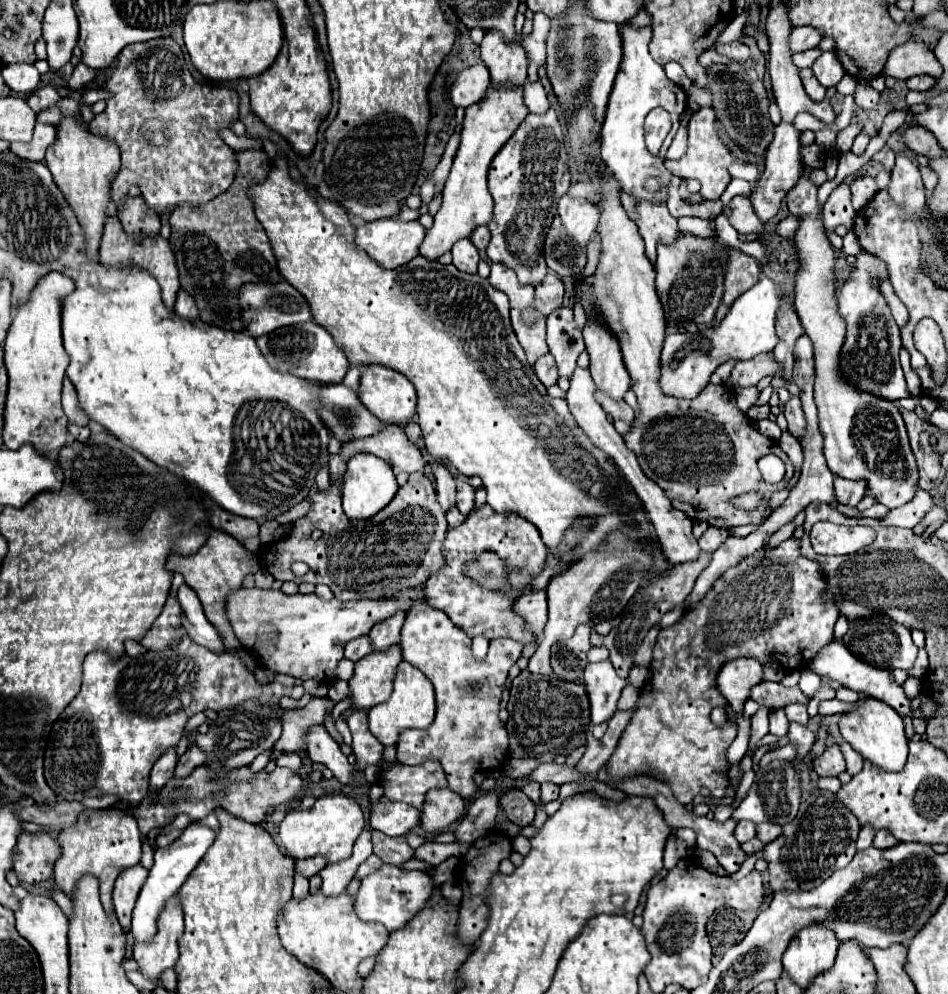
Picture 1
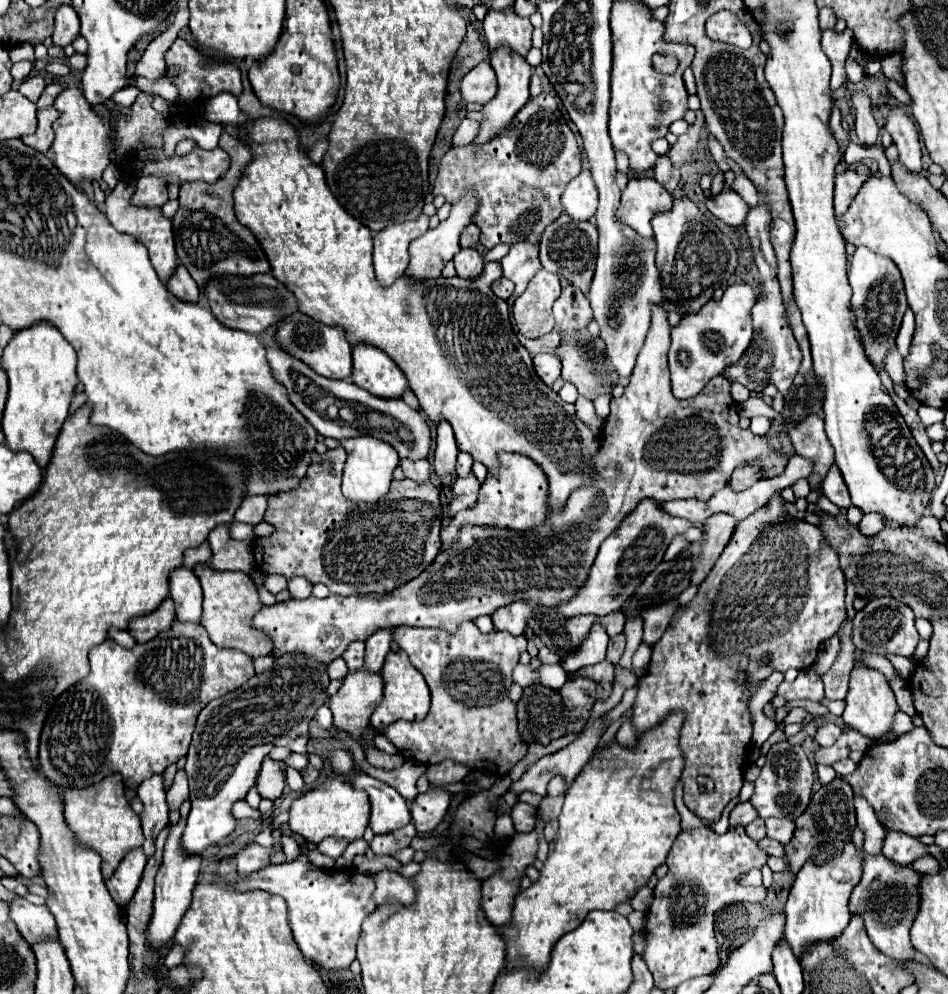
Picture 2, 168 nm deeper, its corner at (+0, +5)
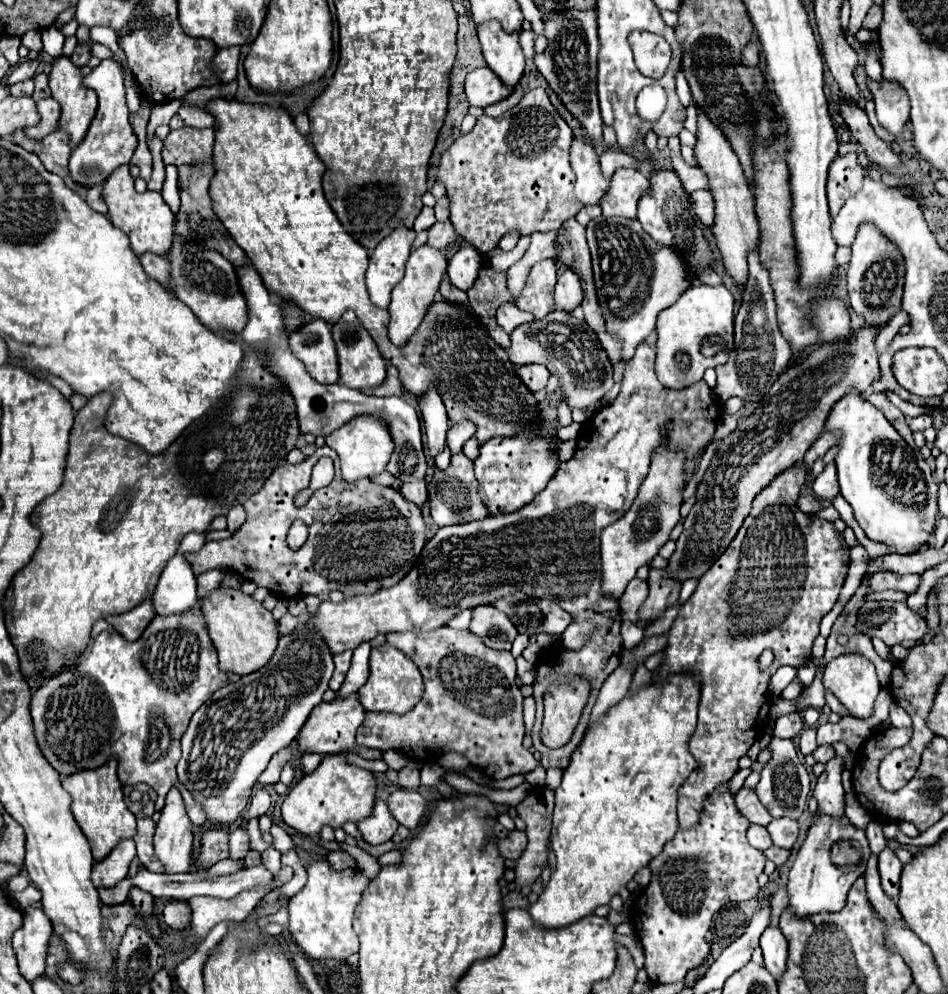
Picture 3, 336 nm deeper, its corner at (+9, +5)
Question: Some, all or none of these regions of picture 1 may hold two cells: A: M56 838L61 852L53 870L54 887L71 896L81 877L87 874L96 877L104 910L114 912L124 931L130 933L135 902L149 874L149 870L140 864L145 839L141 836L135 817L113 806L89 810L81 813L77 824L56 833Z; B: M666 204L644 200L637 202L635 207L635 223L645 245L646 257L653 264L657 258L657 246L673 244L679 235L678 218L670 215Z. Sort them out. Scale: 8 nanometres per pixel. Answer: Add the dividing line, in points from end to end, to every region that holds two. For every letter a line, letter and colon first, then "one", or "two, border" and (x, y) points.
A: two, border (139, 864), (125, 868), (116, 877), (111, 892), (113, 911)
B: one

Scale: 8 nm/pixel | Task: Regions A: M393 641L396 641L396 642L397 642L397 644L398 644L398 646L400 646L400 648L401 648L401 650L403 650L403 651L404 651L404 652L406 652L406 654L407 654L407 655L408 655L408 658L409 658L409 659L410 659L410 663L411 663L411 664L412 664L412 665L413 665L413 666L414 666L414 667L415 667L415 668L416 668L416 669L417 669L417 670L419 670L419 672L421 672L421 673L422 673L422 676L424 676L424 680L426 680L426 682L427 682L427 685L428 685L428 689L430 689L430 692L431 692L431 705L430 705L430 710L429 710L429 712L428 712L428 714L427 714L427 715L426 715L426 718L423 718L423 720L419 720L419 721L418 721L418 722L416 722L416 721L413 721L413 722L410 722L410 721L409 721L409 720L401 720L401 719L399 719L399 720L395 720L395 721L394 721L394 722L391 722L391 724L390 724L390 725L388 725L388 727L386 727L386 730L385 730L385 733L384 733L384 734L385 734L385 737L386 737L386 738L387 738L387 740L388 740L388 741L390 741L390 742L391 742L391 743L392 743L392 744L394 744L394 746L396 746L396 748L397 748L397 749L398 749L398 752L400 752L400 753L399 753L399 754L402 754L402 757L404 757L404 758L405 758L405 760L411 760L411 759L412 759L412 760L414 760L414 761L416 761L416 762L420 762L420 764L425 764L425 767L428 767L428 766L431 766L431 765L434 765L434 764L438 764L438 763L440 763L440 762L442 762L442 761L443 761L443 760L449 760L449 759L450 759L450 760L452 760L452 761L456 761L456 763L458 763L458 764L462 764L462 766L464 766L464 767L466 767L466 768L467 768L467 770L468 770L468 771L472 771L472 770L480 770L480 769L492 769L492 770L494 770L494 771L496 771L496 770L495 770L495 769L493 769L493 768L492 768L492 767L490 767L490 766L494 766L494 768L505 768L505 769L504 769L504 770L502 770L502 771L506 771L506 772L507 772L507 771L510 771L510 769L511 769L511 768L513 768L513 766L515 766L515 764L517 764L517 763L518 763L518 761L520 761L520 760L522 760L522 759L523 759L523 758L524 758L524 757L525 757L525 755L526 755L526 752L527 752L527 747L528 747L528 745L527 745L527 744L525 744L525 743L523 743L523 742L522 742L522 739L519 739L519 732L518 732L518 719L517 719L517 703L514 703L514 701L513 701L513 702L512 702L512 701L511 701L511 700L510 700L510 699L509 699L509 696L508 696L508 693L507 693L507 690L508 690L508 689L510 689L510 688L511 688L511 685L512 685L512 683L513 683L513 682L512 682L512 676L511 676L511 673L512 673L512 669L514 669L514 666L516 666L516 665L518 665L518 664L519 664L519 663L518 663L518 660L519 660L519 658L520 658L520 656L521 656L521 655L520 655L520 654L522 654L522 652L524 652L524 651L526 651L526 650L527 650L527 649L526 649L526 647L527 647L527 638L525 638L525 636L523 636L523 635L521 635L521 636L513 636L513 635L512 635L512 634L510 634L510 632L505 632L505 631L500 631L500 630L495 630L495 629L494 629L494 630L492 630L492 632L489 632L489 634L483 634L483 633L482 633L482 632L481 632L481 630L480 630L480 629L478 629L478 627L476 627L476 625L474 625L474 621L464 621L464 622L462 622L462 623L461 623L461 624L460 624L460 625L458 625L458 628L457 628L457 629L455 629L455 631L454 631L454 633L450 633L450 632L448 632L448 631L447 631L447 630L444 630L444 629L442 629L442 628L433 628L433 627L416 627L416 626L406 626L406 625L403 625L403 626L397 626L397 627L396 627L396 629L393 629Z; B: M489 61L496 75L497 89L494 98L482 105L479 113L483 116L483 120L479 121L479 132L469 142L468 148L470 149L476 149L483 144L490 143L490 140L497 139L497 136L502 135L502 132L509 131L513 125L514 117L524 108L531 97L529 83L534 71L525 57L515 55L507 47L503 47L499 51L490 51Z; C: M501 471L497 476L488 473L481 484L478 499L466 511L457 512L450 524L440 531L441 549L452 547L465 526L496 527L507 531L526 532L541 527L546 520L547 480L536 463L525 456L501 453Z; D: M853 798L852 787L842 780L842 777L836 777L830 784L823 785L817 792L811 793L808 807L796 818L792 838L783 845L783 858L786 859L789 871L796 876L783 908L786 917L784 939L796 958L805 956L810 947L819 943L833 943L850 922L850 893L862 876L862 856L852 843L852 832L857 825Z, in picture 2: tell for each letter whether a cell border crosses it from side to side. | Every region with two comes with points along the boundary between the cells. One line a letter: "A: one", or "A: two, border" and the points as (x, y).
A: one
B: one
C: one
D: two, border (851, 842), (849, 841), (841, 853), (831, 861), (819, 866), (809, 861), (796, 875)

